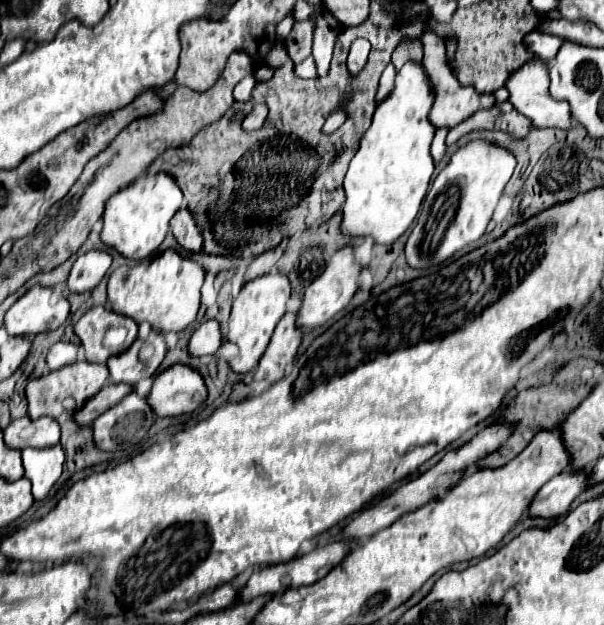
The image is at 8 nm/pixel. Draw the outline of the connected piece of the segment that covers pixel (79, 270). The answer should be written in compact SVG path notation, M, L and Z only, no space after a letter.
M87 251L85 255L79 255L67 279L69 291L83 293L95 289L97 283L109 271L109 267L111 267L111 255L107 251Z

